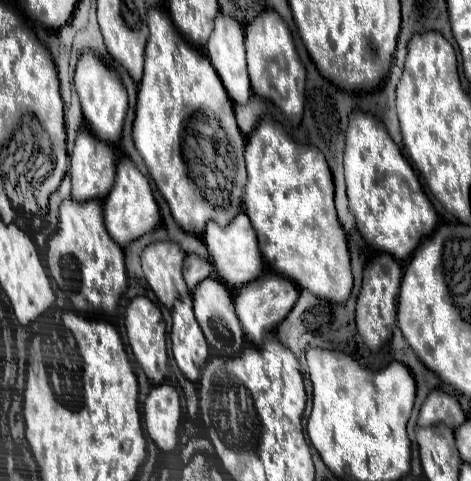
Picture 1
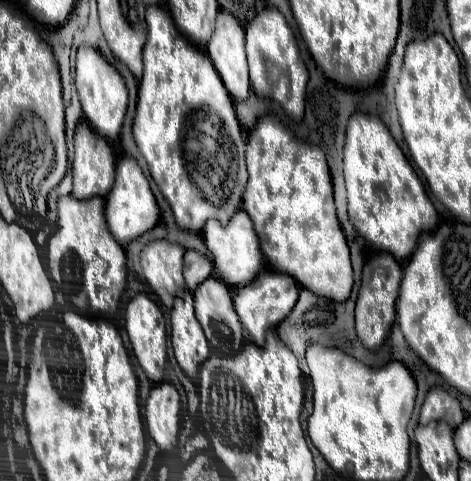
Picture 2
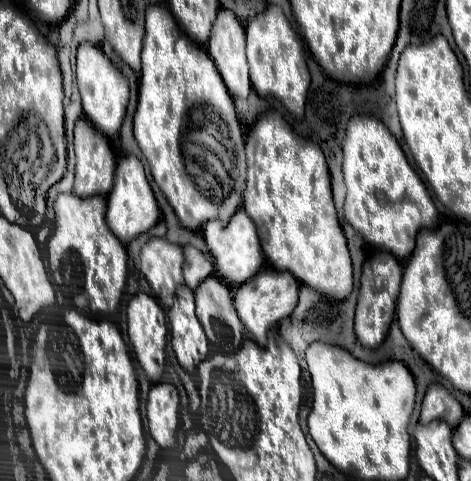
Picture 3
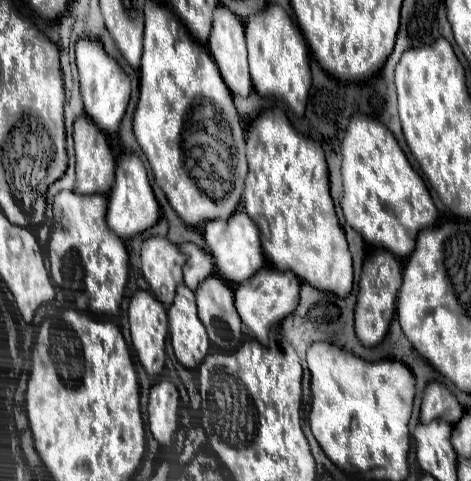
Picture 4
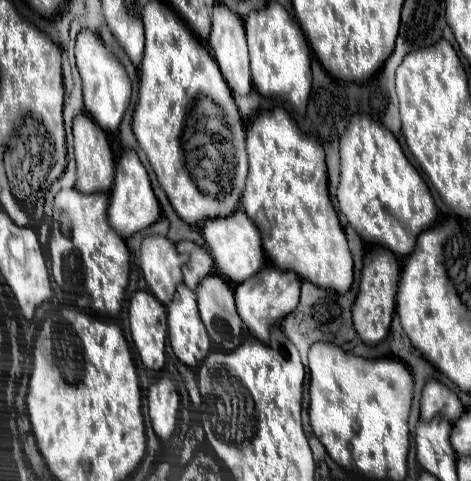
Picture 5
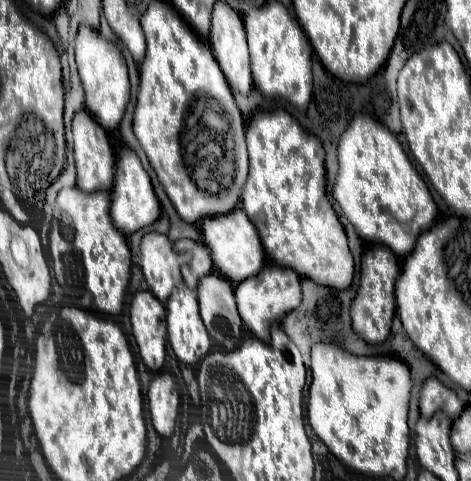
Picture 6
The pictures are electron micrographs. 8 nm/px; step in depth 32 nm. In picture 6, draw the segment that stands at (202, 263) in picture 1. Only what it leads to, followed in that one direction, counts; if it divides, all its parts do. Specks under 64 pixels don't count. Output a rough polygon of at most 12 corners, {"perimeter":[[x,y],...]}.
{"perimeter":[[194,240],[174,242],[176,250],[192,252],[182,266],[186,286],[196,290],[212,272],[210,252]]}

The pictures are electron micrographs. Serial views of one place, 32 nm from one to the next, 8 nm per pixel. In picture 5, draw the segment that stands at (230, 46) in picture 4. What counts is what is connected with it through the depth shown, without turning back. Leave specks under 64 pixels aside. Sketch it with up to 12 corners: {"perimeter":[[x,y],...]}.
{"perimeter":[[216,4],[210,52],[234,94],[252,90],[242,18]]}

